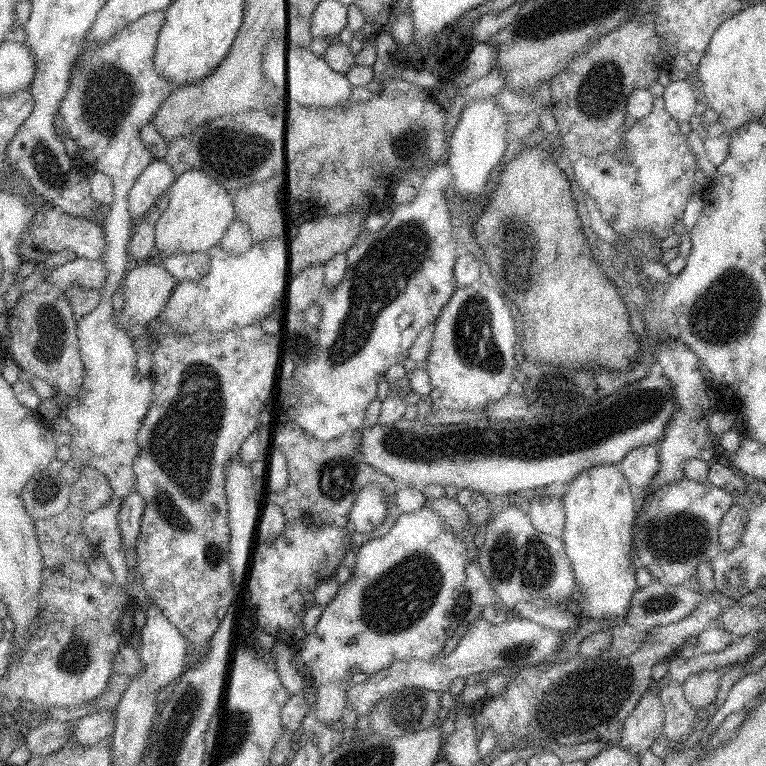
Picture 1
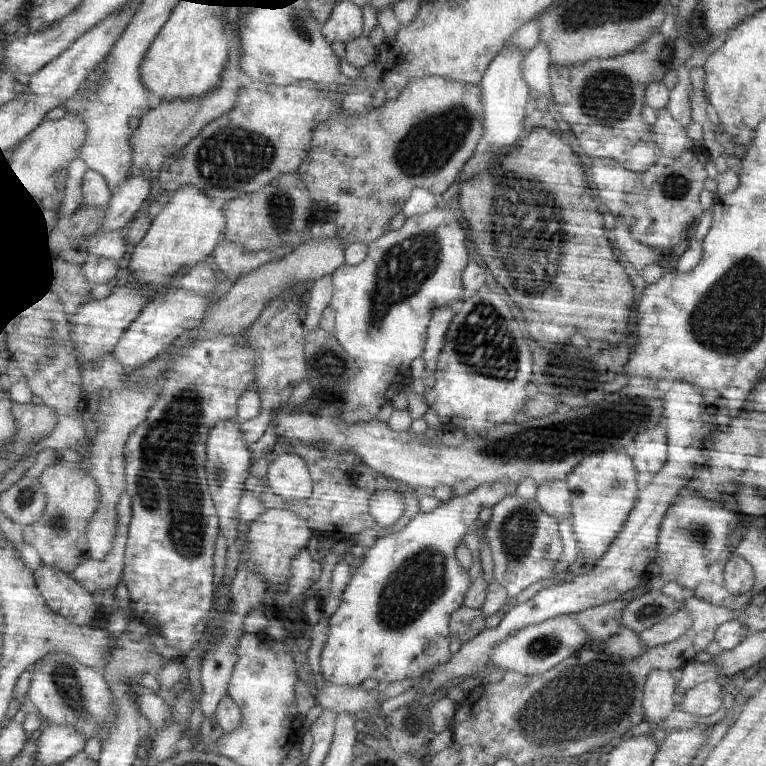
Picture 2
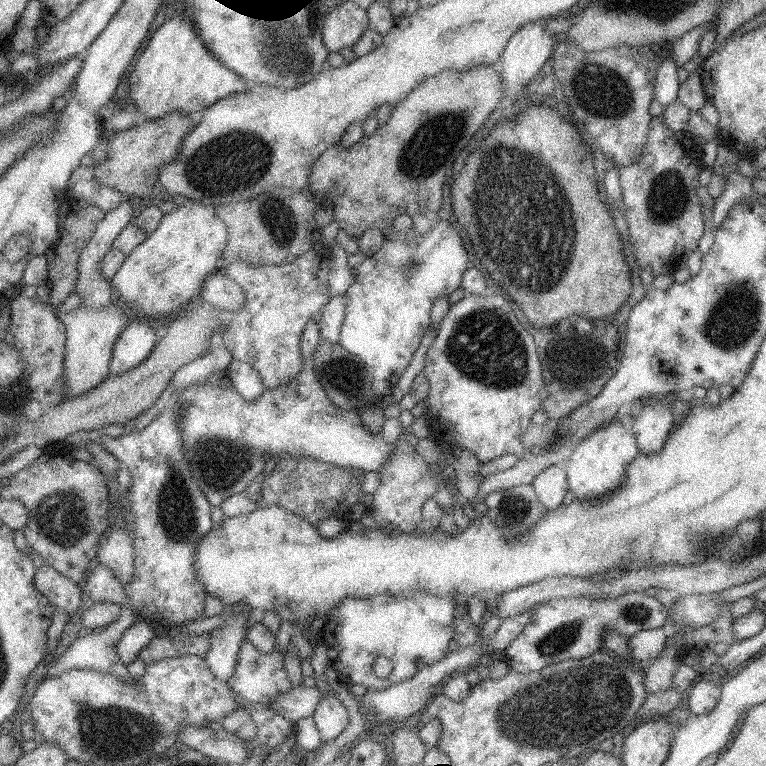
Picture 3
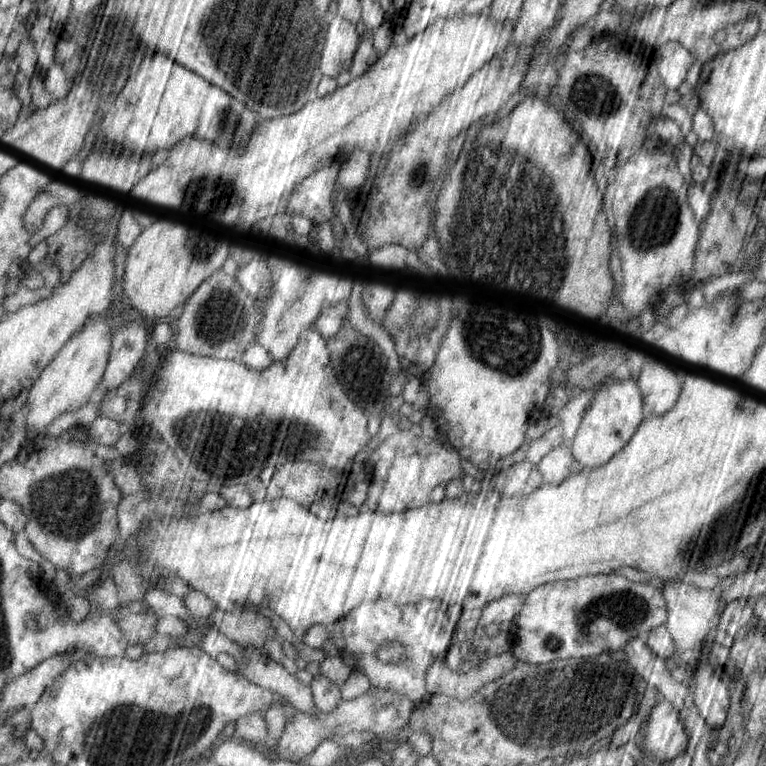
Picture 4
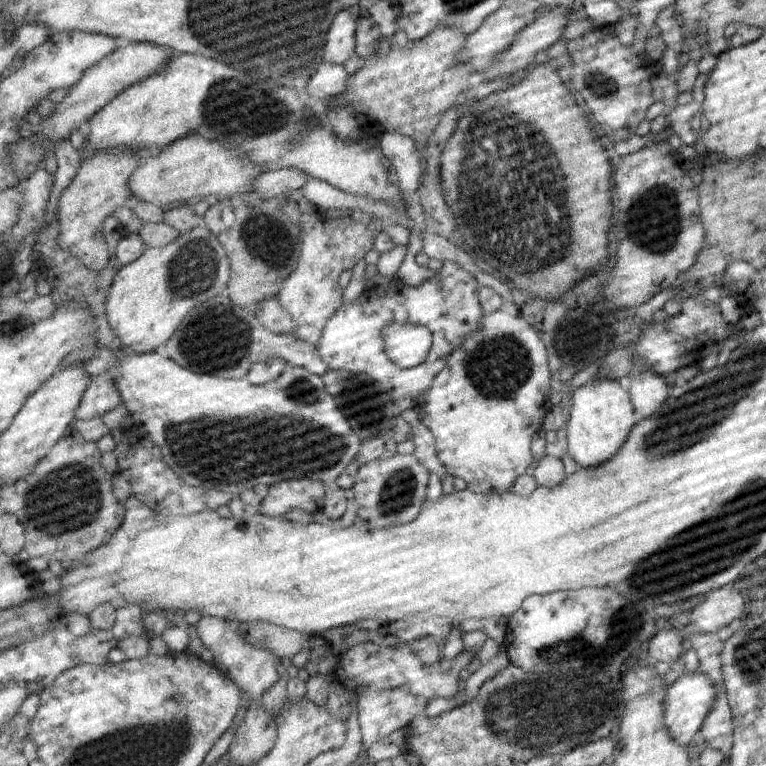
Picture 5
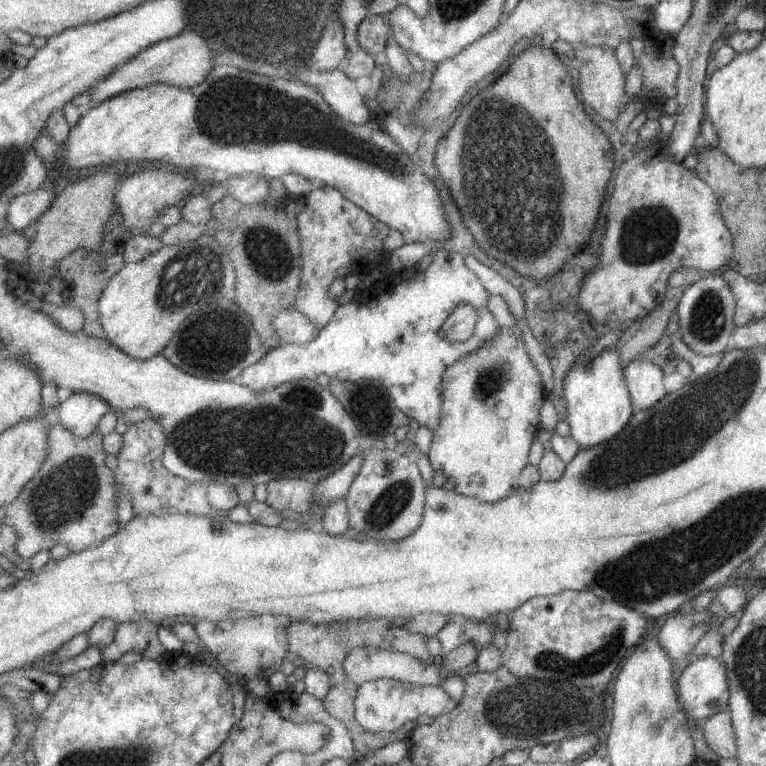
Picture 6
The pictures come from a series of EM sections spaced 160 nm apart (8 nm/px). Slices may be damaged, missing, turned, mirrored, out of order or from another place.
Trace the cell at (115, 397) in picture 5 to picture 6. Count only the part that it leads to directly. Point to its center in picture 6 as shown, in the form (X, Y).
(82, 414)

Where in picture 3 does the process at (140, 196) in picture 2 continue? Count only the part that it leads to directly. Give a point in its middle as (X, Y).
(95, 290)

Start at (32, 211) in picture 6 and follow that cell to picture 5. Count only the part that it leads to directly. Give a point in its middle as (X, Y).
(3, 215)

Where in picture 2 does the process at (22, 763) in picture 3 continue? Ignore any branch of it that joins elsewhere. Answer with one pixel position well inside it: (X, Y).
(58, 744)

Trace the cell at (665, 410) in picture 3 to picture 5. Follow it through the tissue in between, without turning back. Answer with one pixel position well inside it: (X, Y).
(647, 392)

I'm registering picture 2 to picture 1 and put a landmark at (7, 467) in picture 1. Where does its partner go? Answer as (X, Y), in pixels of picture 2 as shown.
(3, 467)

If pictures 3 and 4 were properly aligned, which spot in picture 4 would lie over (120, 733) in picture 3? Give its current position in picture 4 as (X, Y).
(121, 729)

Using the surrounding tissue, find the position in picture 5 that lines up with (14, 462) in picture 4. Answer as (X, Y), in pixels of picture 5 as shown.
(12, 469)

